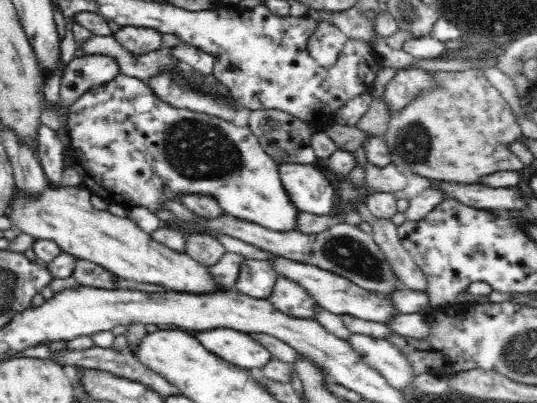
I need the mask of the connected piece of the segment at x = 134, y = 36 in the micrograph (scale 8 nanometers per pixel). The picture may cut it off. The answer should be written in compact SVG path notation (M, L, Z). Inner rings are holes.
M120 26L120 29L116 29L109 36L132 57L140 57L146 52L161 47L159 44L161 33L147 27Z

